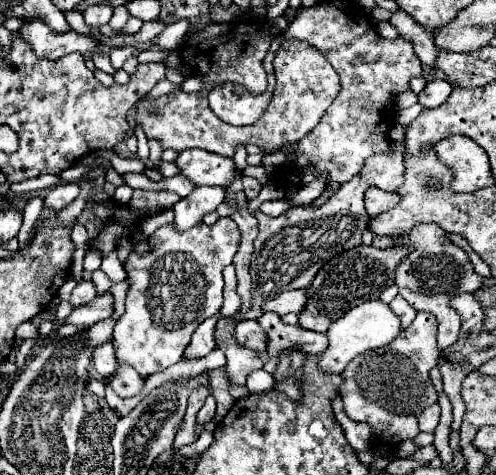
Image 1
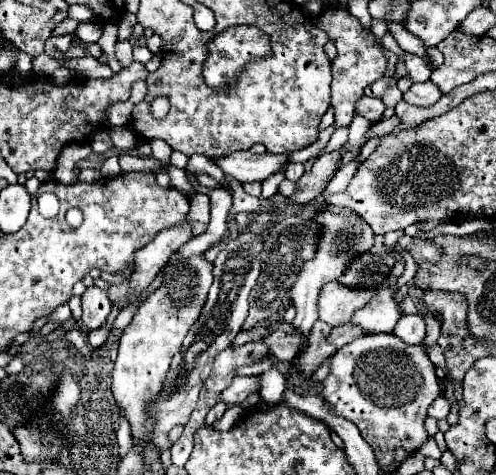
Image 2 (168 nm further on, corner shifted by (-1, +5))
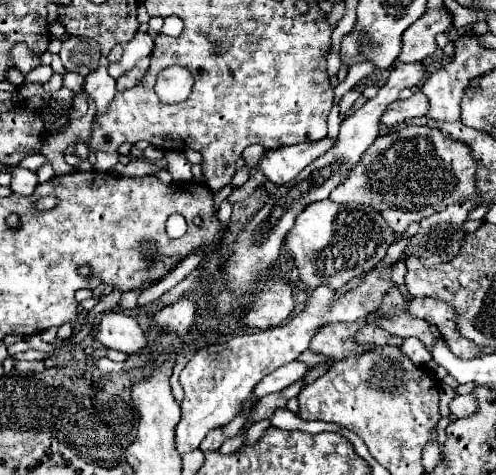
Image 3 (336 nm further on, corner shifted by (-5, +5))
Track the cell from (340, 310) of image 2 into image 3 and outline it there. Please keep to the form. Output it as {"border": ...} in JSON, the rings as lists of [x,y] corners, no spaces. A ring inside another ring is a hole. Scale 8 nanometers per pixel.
{"border":[[[392,285],[382,307],[378,309],[380,313],[384,313],[382,319],[376,319],[374,325],[384,327],[386,331],[390,331],[392,335],[398,337],[416,337],[420,339],[428,351],[432,351],[432,345],[442,339],[442,333],[434,327],[428,325],[422,319],[412,319],[406,307],[406,297],[400,293],[398,285]]]}

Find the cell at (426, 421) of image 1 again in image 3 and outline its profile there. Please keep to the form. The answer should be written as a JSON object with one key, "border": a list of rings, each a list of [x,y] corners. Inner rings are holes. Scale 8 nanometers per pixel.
{"border":[[[456,395],[450,403],[450,411],[454,417],[466,417],[466,415],[474,415],[474,411],[478,411],[478,403],[474,399],[474,395]]]}

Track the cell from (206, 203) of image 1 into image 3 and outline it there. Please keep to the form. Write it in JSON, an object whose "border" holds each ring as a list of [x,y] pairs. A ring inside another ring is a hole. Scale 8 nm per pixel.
{"border":[[[132,159],[128,165],[116,163],[112,171],[122,177],[144,177],[144,175],[154,175],[158,171],[158,167],[144,161],[144,159]]]}

